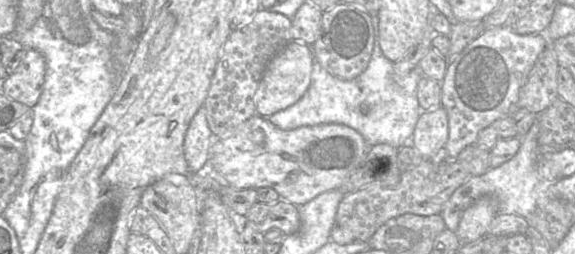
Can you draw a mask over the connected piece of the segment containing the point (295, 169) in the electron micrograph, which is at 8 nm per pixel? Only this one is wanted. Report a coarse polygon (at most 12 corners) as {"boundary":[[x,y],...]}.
{"boundary":[[258,114],[214,140],[235,190],[301,206],[370,146],[344,124],[282,130]]}

